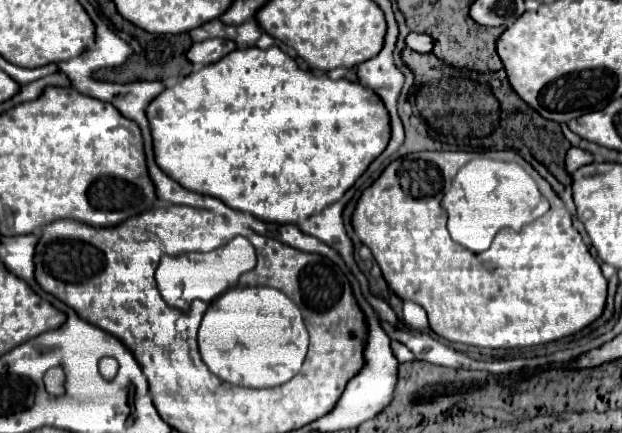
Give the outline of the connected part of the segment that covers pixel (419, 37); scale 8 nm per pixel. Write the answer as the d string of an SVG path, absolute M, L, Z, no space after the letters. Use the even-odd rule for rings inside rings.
M410 32L406 36L406 44L408 44L408 48L412 48L416 52L432 52L434 50L434 38L428 36L428 34Z

